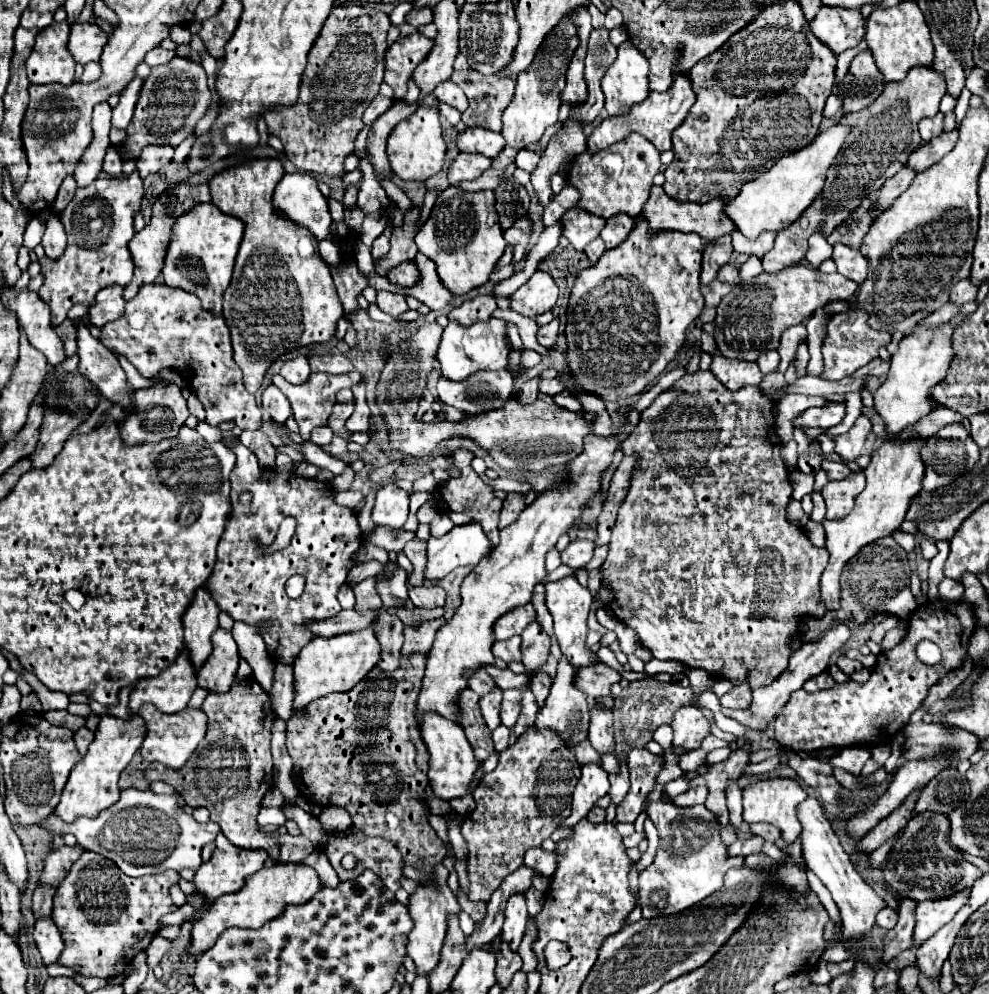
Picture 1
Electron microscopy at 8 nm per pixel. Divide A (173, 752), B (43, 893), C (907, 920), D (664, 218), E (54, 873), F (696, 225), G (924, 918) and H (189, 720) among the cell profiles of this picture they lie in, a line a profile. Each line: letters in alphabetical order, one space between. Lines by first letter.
A H
B
C
D F
E
G

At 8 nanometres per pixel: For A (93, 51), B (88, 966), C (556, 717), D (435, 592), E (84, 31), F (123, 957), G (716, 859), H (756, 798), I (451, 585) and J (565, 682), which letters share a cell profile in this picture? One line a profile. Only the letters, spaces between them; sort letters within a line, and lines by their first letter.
A E
B F
C J
D
G
H
I

